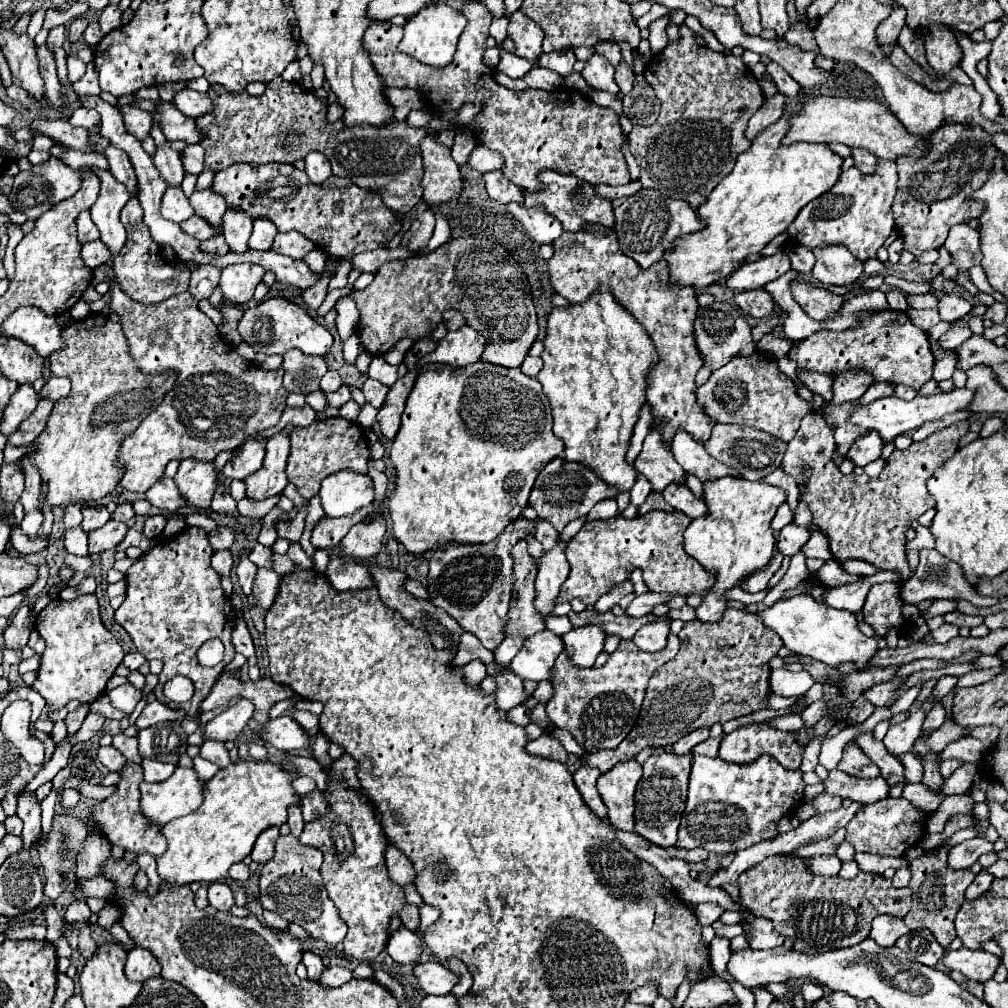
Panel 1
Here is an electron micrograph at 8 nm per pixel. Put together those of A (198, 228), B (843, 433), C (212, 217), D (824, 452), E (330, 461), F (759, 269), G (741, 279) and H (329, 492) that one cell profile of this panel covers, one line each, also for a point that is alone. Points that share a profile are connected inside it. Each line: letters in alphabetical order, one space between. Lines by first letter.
A
B
C
D
E
F G
H

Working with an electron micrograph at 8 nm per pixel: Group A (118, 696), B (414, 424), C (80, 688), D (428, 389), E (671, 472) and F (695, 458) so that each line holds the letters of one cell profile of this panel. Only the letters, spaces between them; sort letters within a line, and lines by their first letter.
A
B D
C
E
F

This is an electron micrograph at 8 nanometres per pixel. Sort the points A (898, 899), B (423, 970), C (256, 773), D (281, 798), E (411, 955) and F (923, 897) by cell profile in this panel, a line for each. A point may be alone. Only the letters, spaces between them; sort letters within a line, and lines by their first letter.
A
B
C D
E
F

